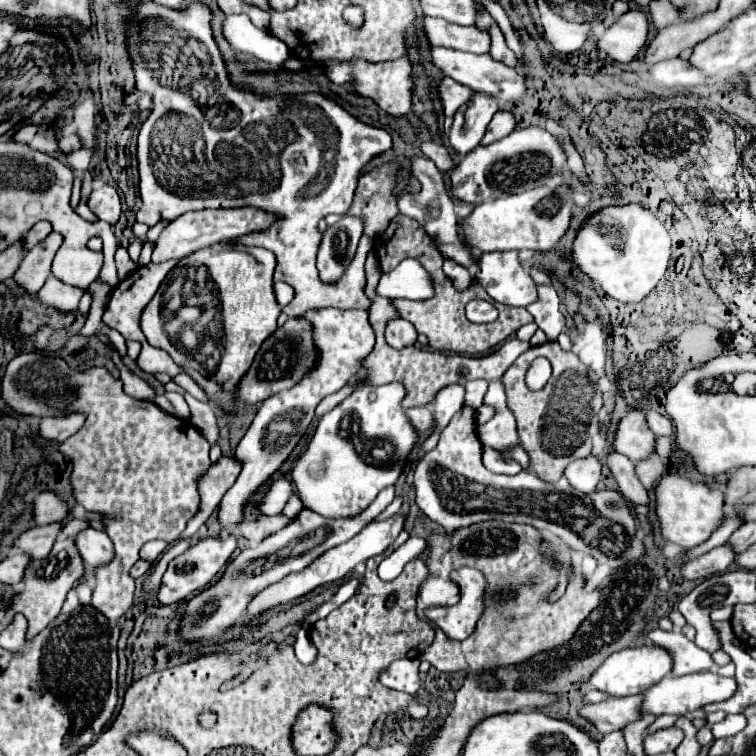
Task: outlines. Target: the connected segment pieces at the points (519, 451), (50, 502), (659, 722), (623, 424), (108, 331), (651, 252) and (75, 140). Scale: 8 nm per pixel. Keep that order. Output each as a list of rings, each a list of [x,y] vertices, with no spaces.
[[[517,446],[517,448],[511,448],[511,450],[505,452],[503,456],[505,456],[505,458],[513,458],[513,460],[517,460],[525,470],[529,468],[529,456],[527,456],[527,454],[523,452],[523,448],[519,448],[519,446]]]
[[[45,490],[33,500],[33,516],[35,524],[59,522],[69,516],[69,506],[53,490]]]
[[[662,715],[656,718],[656,720],[646,729],[645,734],[654,733],[657,730],[671,727],[675,724],[679,716],[675,715]]]
[[[629,410],[619,422],[615,450],[625,454],[631,462],[647,460],[655,452],[655,434],[651,432],[641,410]]]
[[[103,324],[103,326],[101,326],[101,332],[103,332],[109,340],[111,340],[111,344],[119,350],[119,354],[121,354],[121,356],[125,356],[125,354],[127,354],[127,348],[125,348],[125,338],[123,338],[117,330],[113,330],[113,328],[109,328],[109,326],[105,326],[105,324]]]
[[[617,206],[617,208],[605,208],[599,214],[591,216],[579,230],[575,242],[573,242],[573,252],[571,258],[573,262],[593,280],[597,280],[603,290],[613,296],[619,302],[625,304],[637,304],[647,296],[657,282],[663,278],[667,264],[671,256],[671,238],[665,226],[643,206]]]
[[[59,130],[59,148],[63,152],[73,152],[73,150],[79,150],[81,148],[81,140],[77,134],[73,132],[63,132]]]

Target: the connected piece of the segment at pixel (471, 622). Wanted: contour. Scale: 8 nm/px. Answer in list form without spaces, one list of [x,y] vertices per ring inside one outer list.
[[[459,568],[451,572],[451,580],[459,586],[461,598],[455,606],[427,608],[425,616],[437,624],[451,640],[465,640],[483,614],[485,580],[477,578],[475,568]]]

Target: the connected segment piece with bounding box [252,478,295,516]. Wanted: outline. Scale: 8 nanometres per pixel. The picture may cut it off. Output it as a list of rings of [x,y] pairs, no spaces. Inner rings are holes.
[[[281,478],[281,480],[275,480],[267,486],[267,494],[255,496],[252,505],[264,515],[280,515],[287,500],[293,494],[295,494],[293,482],[287,478]]]

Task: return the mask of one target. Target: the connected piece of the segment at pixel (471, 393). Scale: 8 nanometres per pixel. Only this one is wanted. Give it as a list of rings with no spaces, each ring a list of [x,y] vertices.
[[[473,380],[473,382],[465,384],[465,404],[479,410],[483,406],[487,386],[489,386],[489,382],[485,382],[485,380]]]

